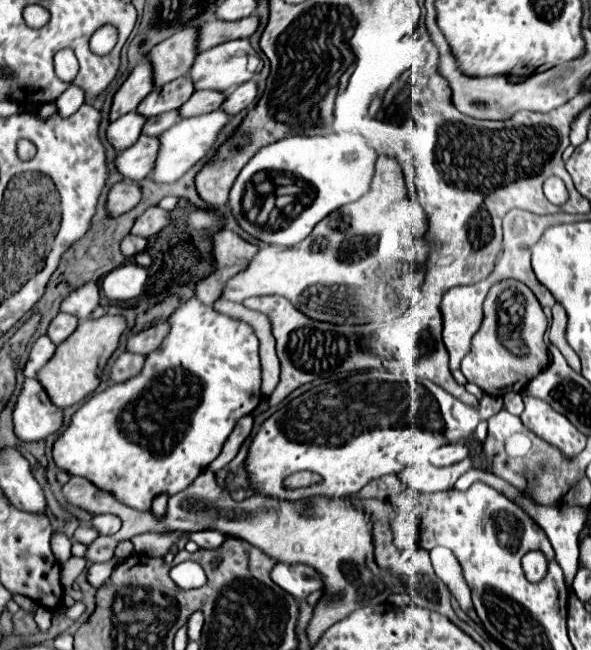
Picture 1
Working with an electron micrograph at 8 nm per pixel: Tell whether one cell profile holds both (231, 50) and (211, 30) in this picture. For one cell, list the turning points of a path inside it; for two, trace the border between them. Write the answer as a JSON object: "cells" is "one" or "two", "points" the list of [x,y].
{"cells":"two","points":[[198,53],[211,49],[216,45],[220,45],[220,43],[225,43],[226,41],[248,38]]}

